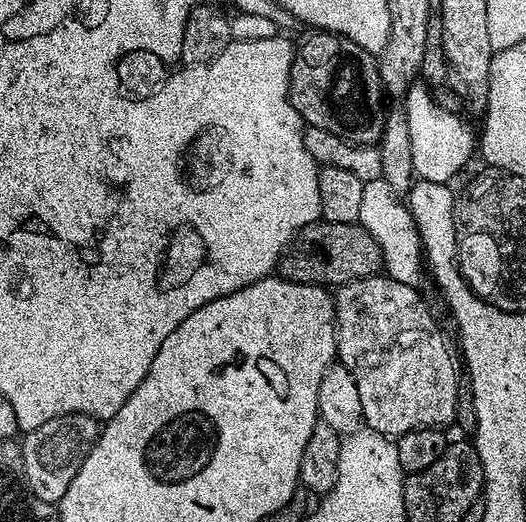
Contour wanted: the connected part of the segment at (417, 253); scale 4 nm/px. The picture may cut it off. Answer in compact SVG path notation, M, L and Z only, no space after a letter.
M382 178L363 184L362 190L364 194L360 199L360 215L357 222L369 231L373 241L377 243L382 253L385 274L405 285L419 286L422 273L424 277L426 264L418 228L411 217L409 206L403 200L401 203L396 191Z

